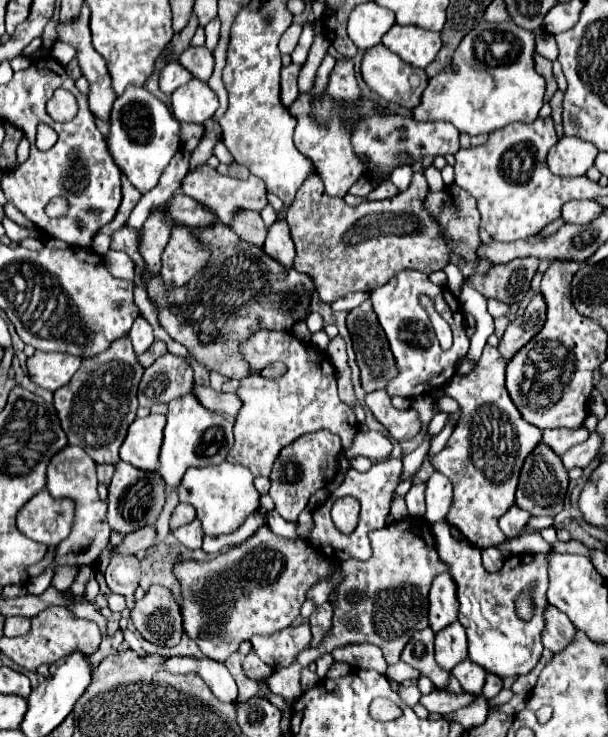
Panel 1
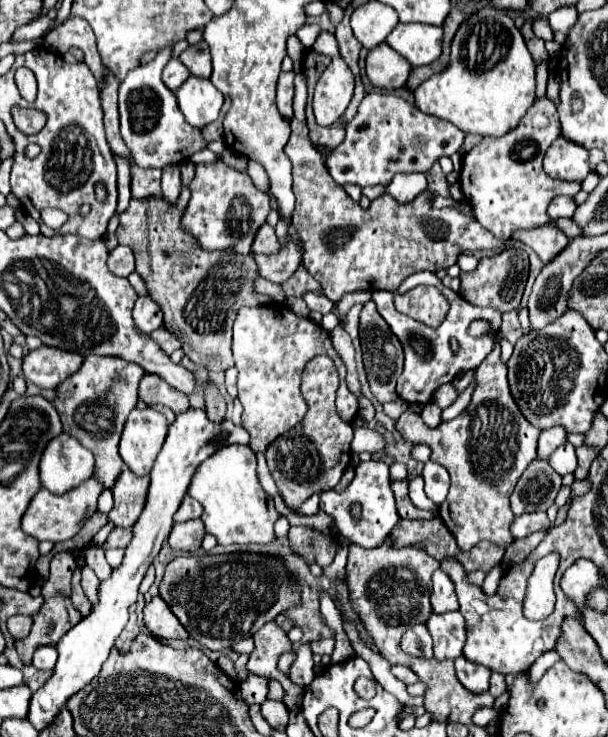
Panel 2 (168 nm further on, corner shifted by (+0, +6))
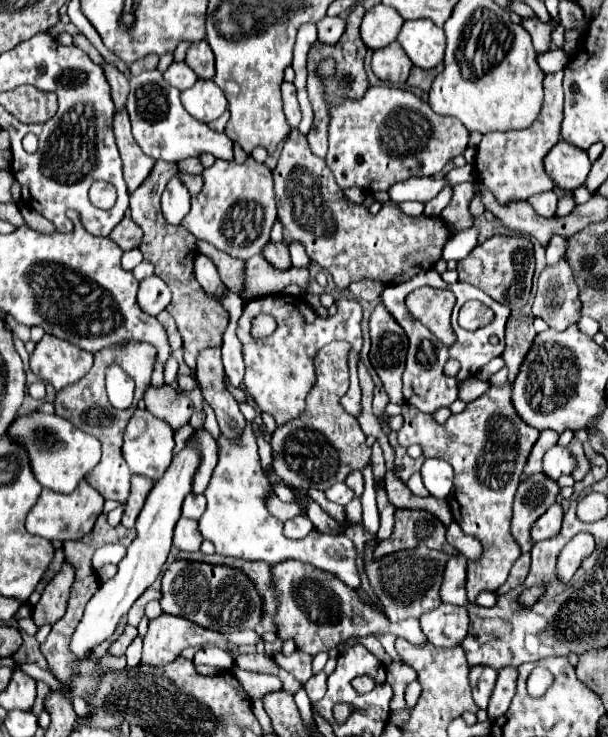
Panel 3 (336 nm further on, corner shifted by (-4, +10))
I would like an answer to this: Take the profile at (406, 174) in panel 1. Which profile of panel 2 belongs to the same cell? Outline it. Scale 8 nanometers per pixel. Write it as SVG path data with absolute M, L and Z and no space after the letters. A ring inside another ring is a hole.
M397 174L387 186L387 192L405 204L405 202L411 202L417 194L421 194L425 186L427 186L427 180L423 174Z

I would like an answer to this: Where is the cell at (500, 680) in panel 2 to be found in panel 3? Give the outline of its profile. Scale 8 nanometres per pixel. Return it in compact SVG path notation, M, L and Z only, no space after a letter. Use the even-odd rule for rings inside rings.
M513 668L499 670L499 678L497 678L497 684L495 684L493 696L489 700L489 708L487 708L489 720L495 720L509 710L509 704L513 700L515 688L517 688L517 676L519 676L519 672L513 670Z

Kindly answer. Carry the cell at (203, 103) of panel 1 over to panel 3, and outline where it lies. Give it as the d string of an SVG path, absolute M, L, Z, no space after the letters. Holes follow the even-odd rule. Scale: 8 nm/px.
M199 80L193 88L183 90L181 102L185 110L201 122L217 120L227 110L225 92L211 80Z

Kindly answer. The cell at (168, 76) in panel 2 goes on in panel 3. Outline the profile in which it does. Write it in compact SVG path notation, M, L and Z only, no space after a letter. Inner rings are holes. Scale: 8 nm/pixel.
M173 62L169 70L163 74L163 78L179 90L191 88L197 82L197 74L189 66L185 66L185 62Z

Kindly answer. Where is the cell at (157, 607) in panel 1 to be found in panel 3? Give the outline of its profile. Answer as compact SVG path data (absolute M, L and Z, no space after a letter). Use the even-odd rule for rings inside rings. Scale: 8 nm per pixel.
M161 614L157 620L149 622L149 632L143 638L143 654L141 654L141 664L149 664L149 666L163 666L173 662L173 658L177 658L181 654L183 648L187 646L205 646L205 644L219 644L219 642L231 642L231 644L255 644L259 640L259 636L253 630L235 630L229 634L223 632L215 632L203 626L197 626L191 620L179 618L179 616L171 616L171 614Z

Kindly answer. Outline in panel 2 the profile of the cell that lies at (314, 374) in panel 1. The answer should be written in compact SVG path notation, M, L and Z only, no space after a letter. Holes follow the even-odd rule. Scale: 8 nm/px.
M273 304L263 308L241 308L233 324L233 356L235 368L239 370L239 402L243 404L241 424L249 432L249 448L259 454L281 436L283 432L295 428L307 410L307 402L299 390L301 374L305 364L317 354L327 354L333 358L339 372L339 390L337 390L337 414L345 422L353 422L357 414L357 398L349 392L345 384L345 366L339 360L329 332L309 318L297 318L287 306Z

